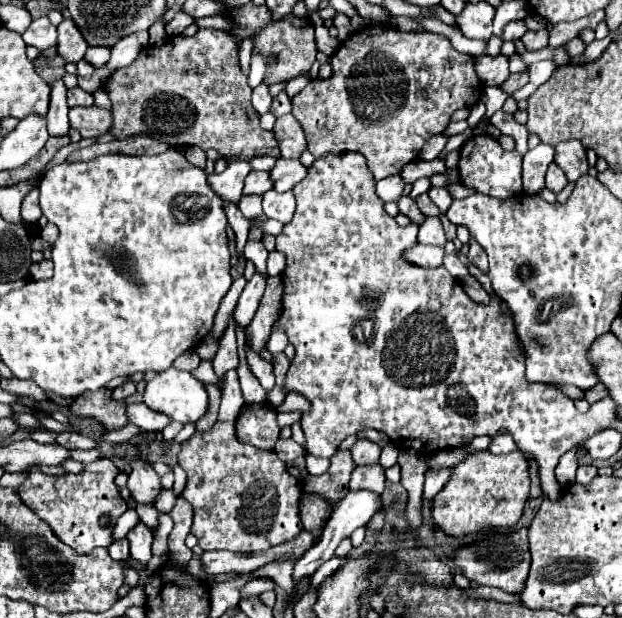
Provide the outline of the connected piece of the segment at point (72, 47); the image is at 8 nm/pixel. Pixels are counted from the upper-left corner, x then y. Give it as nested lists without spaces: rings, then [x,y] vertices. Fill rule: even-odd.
[[[62,20],[58,26],[58,54],[62,54],[66,62],[78,62],[84,58],[86,48],[86,40],[80,36],[78,26],[74,26],[74,20]]]

